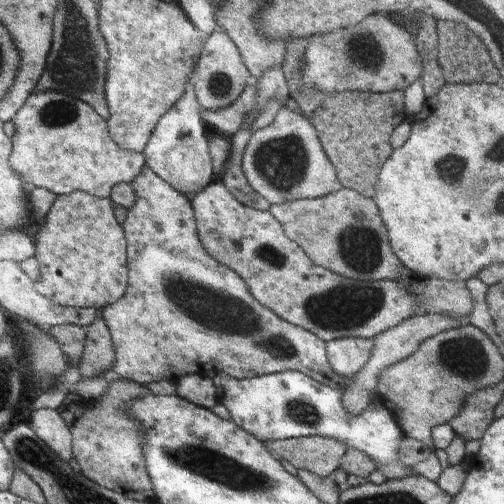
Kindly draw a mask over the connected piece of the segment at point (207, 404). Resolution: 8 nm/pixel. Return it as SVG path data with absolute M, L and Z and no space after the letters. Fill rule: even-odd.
M192 373L184 375L176 381L176 395L192 404L211 410L224 420L230 421L231 416L226 407L218 400L217 390L210 375Z

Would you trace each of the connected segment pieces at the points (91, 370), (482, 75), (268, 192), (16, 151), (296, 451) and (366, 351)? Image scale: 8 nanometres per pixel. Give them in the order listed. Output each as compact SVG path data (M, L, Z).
M101 314L84 329L87 335L82 360L77 366L77 377L87 381L104 376L106 370L113 368L116 357L111 334Z
M437 21L437 35L438 60L446 83L503 84L486 45L467 26L454 21Z
M292 104L280 107L272 124L253 131L241 167L248 184L271 205L320 198L343 187L320 144L318 131Z
M56 91L32 93L24 106L14 115L12 122L15 133L11 138L9 165L27 189L46 188L57 196L82 191L105 199L111 195L112 188L118 183L131 183L145 165L143 153L123 149L112 140L107 120L104 120L92 106L64 93Z
M325 436L292 437L264 443L289 468L304 469L328 477L340 466L346 446Z
M344 337L325 341L327 359L334 372L352 378L366 366L373 351L373 338Z

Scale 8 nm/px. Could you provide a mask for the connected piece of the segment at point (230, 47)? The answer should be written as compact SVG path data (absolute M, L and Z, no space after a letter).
M216 31L205 36L203 46L201 57L197 60L190 76L195 95L205 111L229 107L251 81L251 74L244 66L236 45L224 31Z

